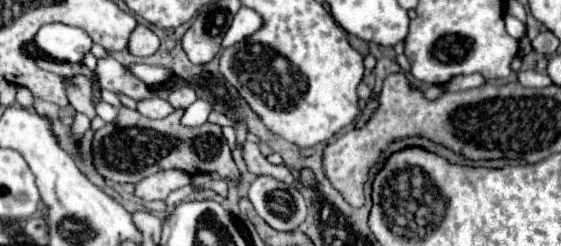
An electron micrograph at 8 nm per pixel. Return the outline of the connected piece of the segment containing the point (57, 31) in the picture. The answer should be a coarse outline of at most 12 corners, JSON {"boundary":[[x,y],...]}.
{"boundary":[[45,24],[37,46],[53,60],[81,64],[93,40],[67,24]]}

